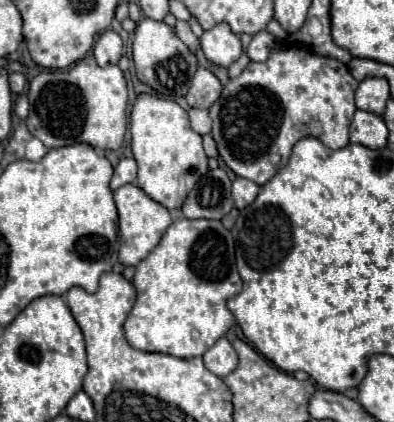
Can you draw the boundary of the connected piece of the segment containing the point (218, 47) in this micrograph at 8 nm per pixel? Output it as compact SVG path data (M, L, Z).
M215 25L211 31L205 31L201 37L201 49L213 65L221 67L229 67L243 53L241 39L231 33L227 25Z

